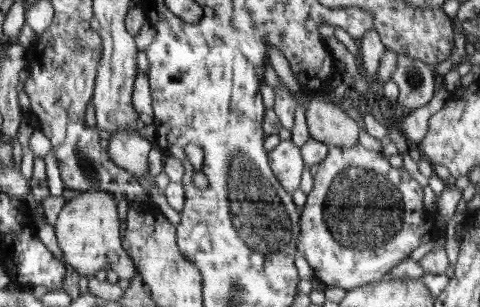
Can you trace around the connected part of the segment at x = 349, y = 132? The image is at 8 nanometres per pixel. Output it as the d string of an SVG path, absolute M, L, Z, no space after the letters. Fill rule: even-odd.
M323 93L311 95L305 120L311 138L324 142L328 147L349 148L359 142L359 122L349 118L339 104L327 102Z

